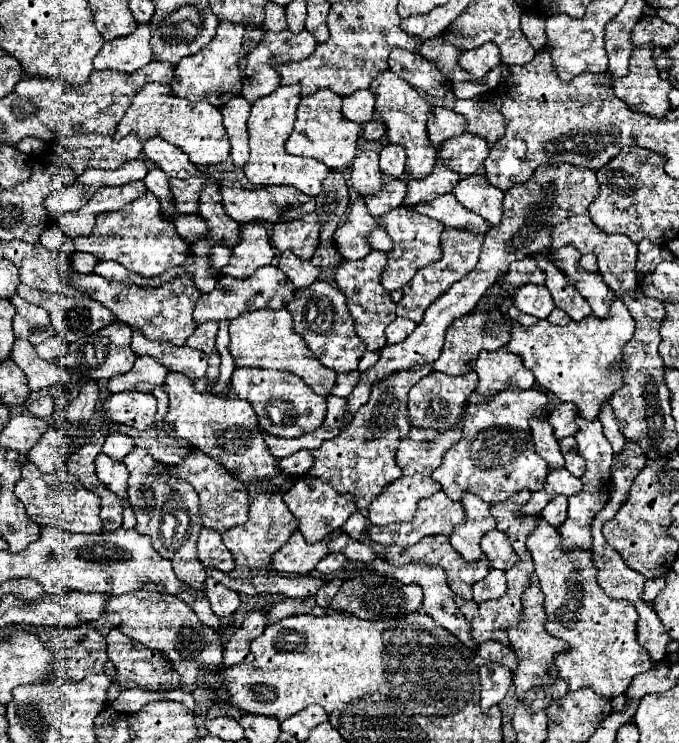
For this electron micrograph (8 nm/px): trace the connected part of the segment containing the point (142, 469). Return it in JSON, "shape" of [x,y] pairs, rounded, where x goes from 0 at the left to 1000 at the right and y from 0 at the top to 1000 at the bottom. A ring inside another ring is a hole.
{"shape":[[[199,600],[190,608],[190,614],[184,614],[181,624],[190,633],[187,665],[190,665],[190,678],[202,694],[199,713],[222,721],[225,738],[237,748],[255,756],[255,767],[267,783],[278,786],[281,791],[299,791],[305,775],[296,754],[290,751],[290,724],[299,711],[290,662],[284,662],[284,654],[275,646],[249,638],[249,630],[243,630],[243,624],[234,624],[211,603]],[[234,627],[237,635],[225,635]]]}

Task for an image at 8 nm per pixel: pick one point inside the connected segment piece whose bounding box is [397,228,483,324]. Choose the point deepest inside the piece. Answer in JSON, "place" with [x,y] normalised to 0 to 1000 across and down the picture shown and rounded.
{"place":[677,332]}

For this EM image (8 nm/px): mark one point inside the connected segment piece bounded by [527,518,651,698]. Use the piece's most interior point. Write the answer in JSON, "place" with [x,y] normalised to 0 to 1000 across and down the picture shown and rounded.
{"place":[890,882]}

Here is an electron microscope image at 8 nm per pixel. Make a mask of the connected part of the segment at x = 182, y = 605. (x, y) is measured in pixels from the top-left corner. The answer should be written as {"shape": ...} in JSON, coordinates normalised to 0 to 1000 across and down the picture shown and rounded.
{"shape":[[[202,794],[184,802],[158,799],[155,824],[172,824],[178,829],[178,851],[196,861],[205,861],[216,872],[243,878],[243,886],[252,888],[267,907],[270,929],[284,929],[299,902],[320,902],[328,891],[328,869],[320,851],[302,843],[284,818],[275,810],[261,808],[261,802],[219,794]]]}

